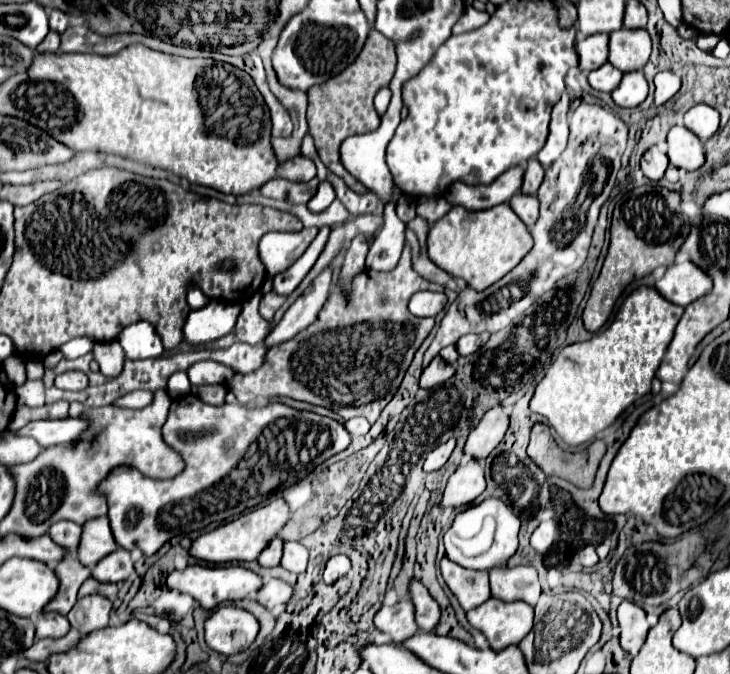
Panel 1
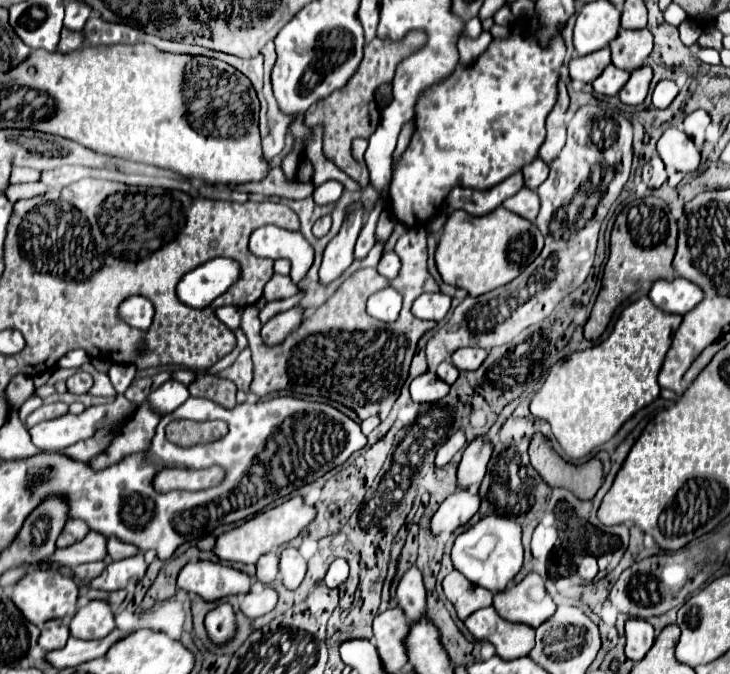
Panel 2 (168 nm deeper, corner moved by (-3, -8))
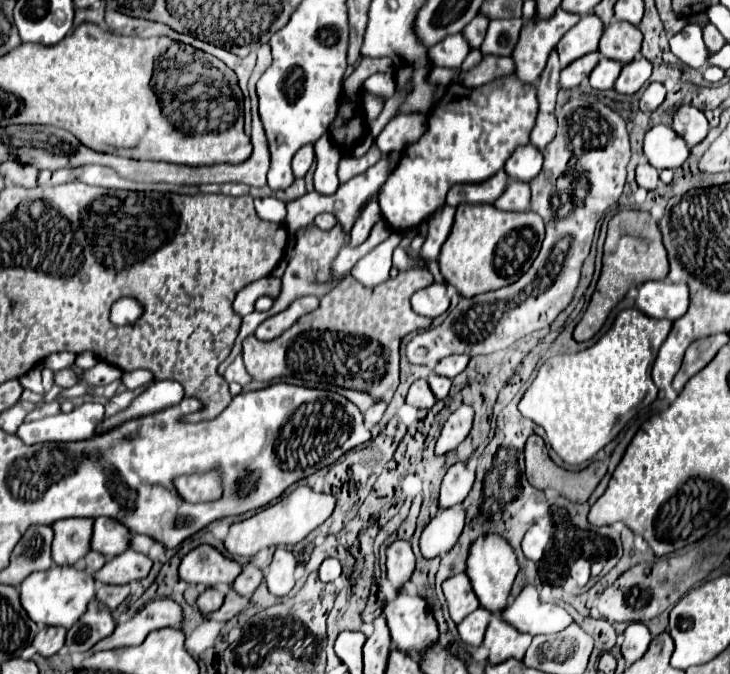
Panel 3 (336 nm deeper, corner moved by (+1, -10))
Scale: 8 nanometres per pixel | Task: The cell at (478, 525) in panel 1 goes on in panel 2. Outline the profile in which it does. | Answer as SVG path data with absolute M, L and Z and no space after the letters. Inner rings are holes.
M485 516L477 524L467 526L453 544L451 562L467 580L479 584L491 592L505 590L523 564L521 526L503 516Z

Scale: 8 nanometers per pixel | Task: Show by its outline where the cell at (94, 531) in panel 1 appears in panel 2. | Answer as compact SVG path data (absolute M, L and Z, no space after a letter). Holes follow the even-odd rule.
M109 536L107 538L107 562L115 562L115 560L123 560L123 558L129 558L129 556L135 556L139 552L139 548L127 544L127 542L121 542L119 538L115 536Z

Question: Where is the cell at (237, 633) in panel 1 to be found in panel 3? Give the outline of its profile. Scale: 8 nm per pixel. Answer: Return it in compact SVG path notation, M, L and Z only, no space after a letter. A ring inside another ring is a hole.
M205 588L199 598L197 598L197 606L201 610L201 614L207 614L207 612L215 612L219 610L219 606L223 604L223 598L225 594L219 590L219 588Z

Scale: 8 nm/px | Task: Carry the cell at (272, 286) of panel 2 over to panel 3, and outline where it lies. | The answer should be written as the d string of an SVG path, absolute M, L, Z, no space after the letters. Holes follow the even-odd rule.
M261 278L261 280L251 282L251 284L245 286L243 290L239 290L236 295L235 302L233 302L235 312L241 314L241 316L253 312L253 310L255 310L255 300L257 300L259 296L263 296L263 294L273 294L275 288L277 288L277 286L271 282L271 278Z

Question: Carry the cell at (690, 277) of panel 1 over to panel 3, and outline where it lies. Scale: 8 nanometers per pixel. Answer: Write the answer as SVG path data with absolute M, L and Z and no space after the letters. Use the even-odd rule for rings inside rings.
M649 280L639 286L639 296L635 300L635 308L639 308L643 314L651 318L667 318L667 320L677 320L679 316L683 316L687 312L687 306L689 306L689 288L683 282L673 284L665 280Z

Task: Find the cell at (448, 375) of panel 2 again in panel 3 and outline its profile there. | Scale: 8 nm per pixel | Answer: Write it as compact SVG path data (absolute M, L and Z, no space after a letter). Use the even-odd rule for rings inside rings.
M429 374L427 382L429 382L431 392L435 394L437 400L443 400L443 398L447 396L449 388L451 388L451 380L447 380L447 378L443 378L443 376L437 376L437 374Z

